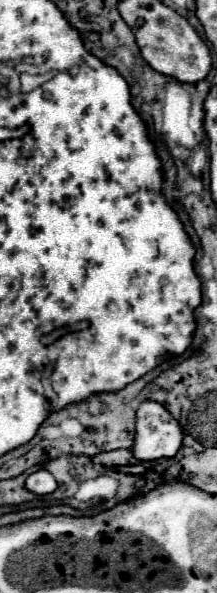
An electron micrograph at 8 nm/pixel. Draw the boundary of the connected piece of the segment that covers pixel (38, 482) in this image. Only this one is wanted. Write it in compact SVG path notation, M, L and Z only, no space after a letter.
M39 469L27 477L27 489L37 493L37 495L47 495L47 493L53 493L57 489L57 481L49 471Z

